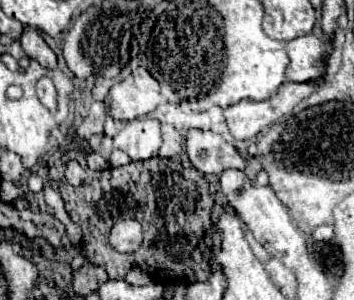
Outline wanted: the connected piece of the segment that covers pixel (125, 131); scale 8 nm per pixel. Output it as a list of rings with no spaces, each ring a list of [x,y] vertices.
[[[133,119],[125,121],[123,129],[113,137],[115,147],[125,151],[133,161],[151,159],[161,147],[159,121],[155,119]]]

